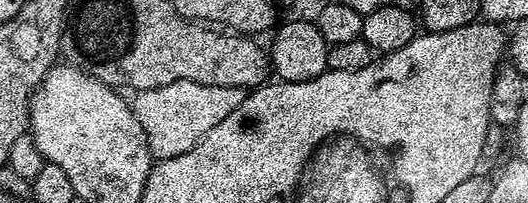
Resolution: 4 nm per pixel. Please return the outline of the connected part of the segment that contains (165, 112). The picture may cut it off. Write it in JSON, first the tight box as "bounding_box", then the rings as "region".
{"bounding_box":[131,81,246,161],"region":[[[177,81],[167,83],[163,87],[142,89],[132,98],[131,108],[135,119],[139,119],[139,127],[143,127],[143,135],[147,135],[149,154],[157,161],[171,159],[175,155],[183,155],[183,151],[191,151],[215,123],[227,119],[235,107],[244,99],[246,90],[231,87],[204,86],[203,83]]]}

